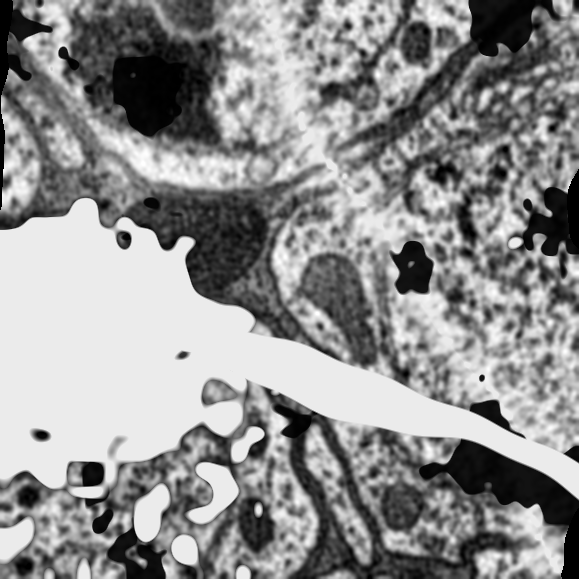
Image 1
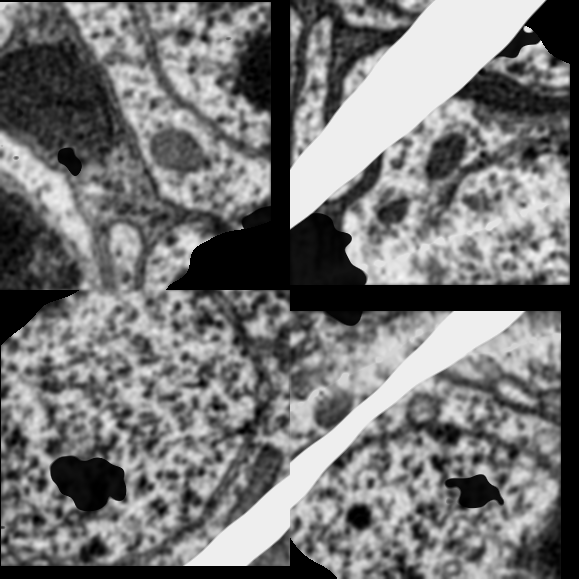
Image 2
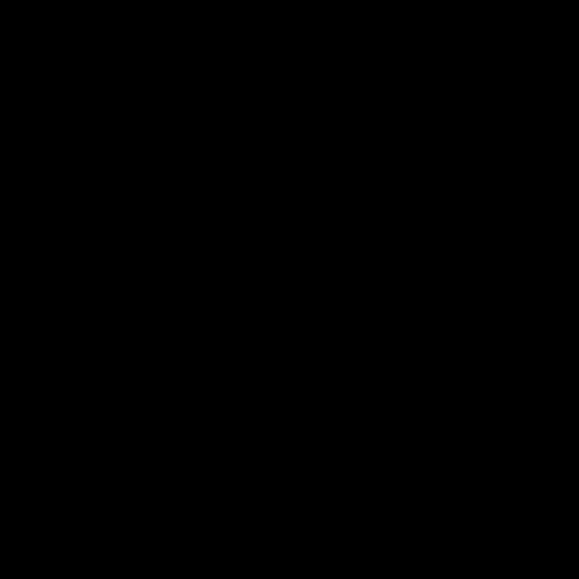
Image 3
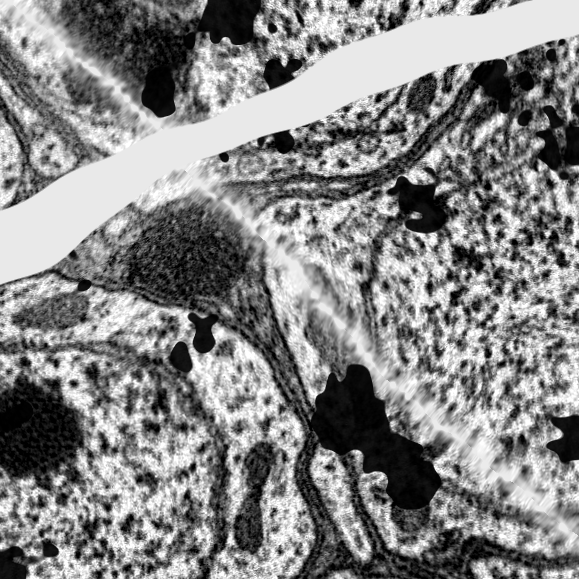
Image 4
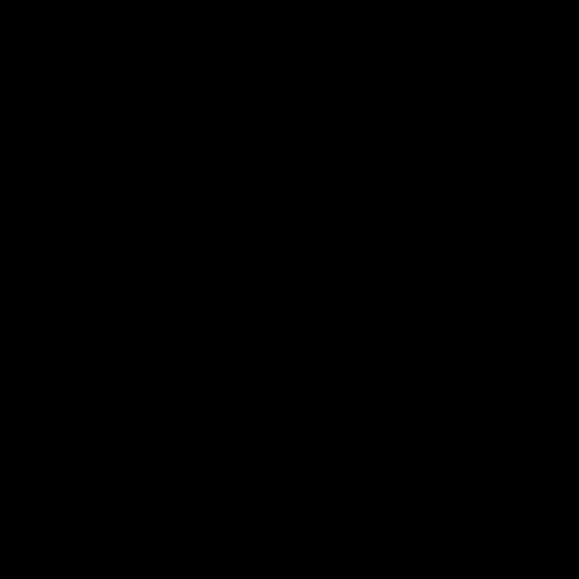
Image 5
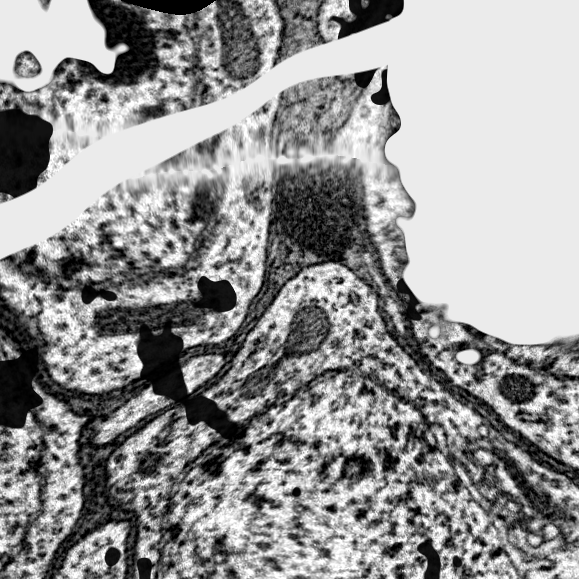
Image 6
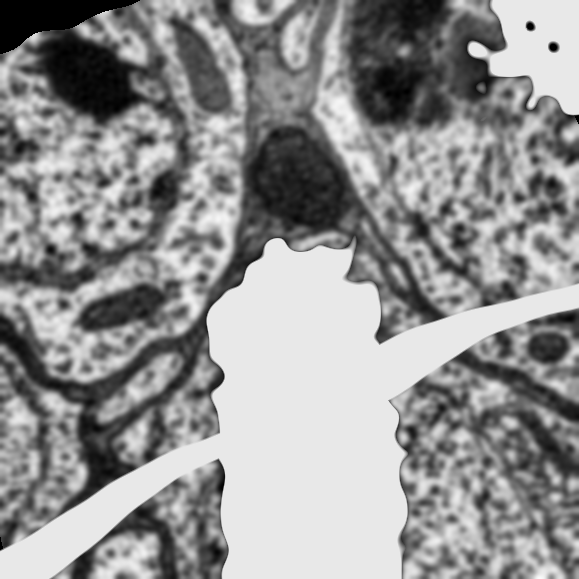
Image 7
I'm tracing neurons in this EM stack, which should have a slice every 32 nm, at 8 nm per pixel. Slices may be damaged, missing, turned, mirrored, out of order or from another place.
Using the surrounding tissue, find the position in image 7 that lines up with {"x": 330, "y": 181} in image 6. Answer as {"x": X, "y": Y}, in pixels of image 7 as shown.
{"x": 308, "y": 159}

